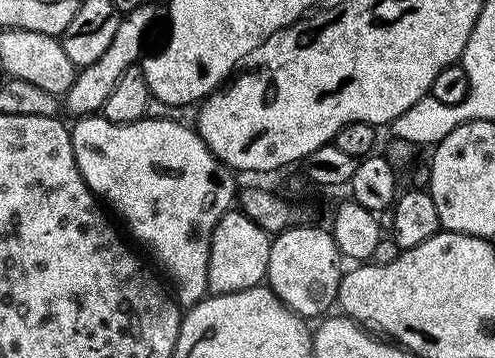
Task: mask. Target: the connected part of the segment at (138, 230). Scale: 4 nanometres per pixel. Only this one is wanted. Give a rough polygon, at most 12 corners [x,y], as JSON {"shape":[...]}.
{"shape":[[98,113],[70,127],[99,200],[162,262],[208,295],[235,176],[193,126]]}

